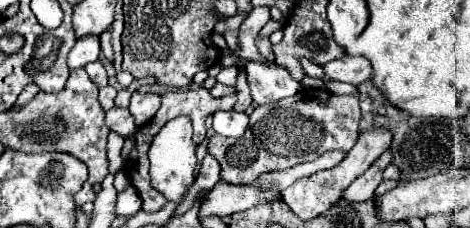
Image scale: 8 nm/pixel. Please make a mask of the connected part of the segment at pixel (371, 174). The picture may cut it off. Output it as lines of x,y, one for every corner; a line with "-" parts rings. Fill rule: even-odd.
387,149
361,177
357,177
349,185
349,189
345,189
345,193
343,193
345,199
349,199
349,201
367,201
367,199
373,199
375,197
373,191
383,181
383,171
391,163
391,159
393,159
393,155

